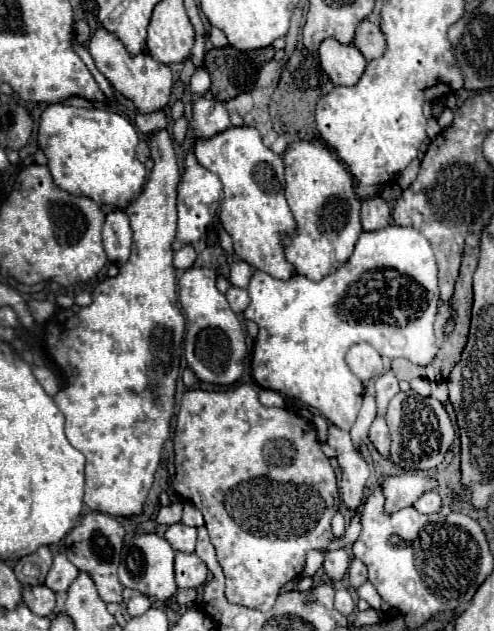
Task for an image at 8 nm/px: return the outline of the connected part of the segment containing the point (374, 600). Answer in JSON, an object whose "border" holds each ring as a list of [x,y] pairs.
{"border":[[[371,583],[361,585],[361,587],[357,589],[357,595],[359,595],[359,599],[365,599],[365,601],[371,605],[371,609],[379,609],[379,607],[381,607],[381,597],[379,597],[377,589],[375,589]]]}

